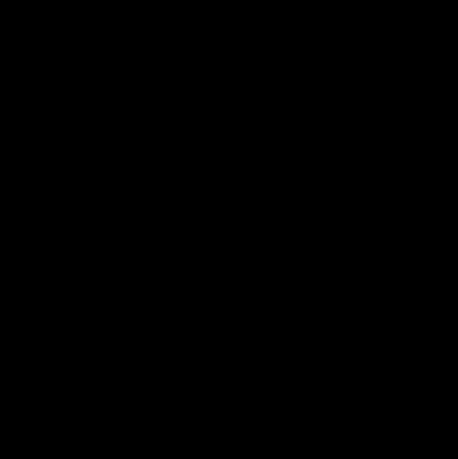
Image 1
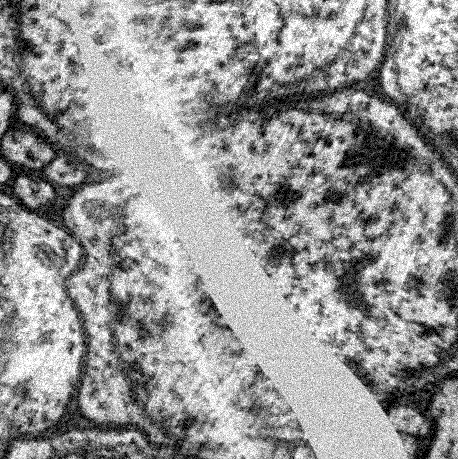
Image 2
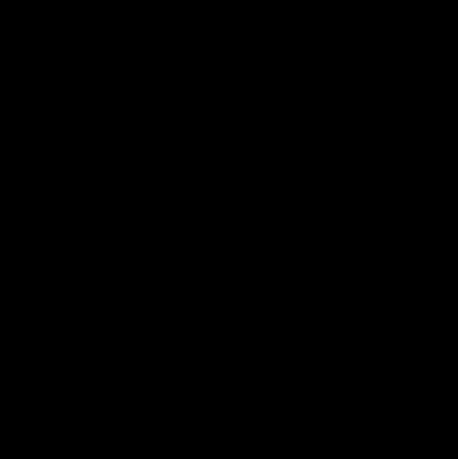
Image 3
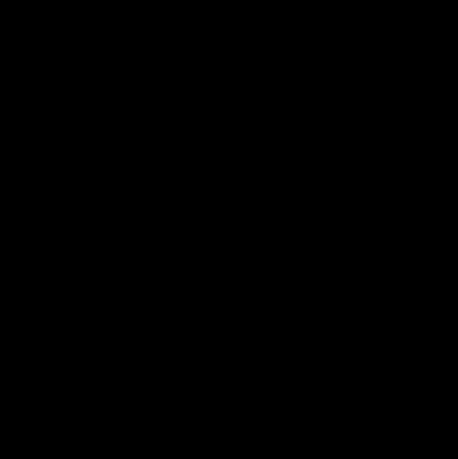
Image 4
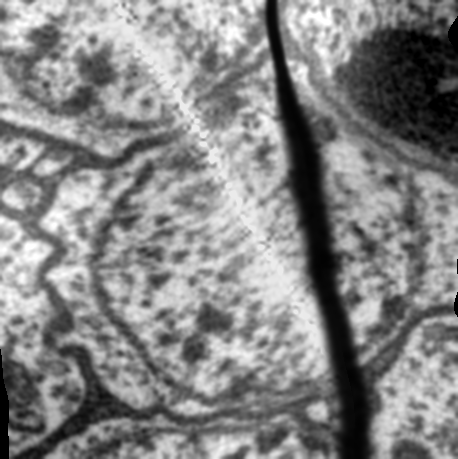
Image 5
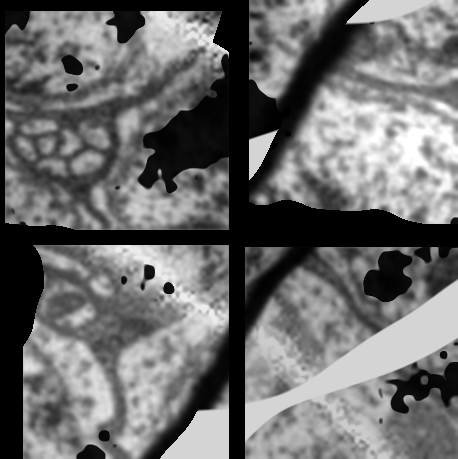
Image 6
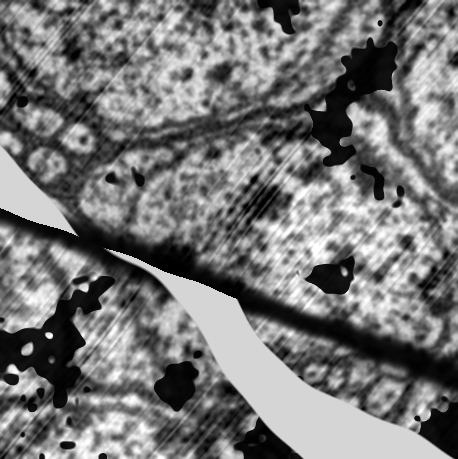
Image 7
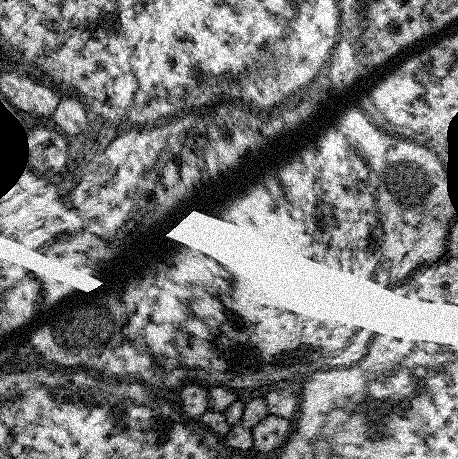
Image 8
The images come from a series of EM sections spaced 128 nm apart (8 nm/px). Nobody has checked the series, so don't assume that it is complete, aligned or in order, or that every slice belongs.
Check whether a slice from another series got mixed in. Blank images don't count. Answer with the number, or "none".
none

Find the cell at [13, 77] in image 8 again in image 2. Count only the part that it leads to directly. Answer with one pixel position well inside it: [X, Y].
[26, 150]

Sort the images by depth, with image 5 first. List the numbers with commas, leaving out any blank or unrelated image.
5, 2, 7, 8, 6

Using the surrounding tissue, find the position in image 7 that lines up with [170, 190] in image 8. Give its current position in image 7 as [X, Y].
[172, 201]

